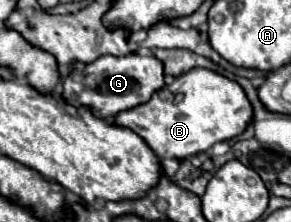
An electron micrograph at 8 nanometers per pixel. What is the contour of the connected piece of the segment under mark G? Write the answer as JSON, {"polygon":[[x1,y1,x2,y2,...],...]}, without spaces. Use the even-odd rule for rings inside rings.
{"polygon":[[127,54,127,56,101,56,95,62,87,64,85,70,73,70,65,80,63,98,71,106,89,106,101,118,113,118,123,110,131,110,141,102,149,102,149,98,165,86,163,80,163,62,155,56]]}

